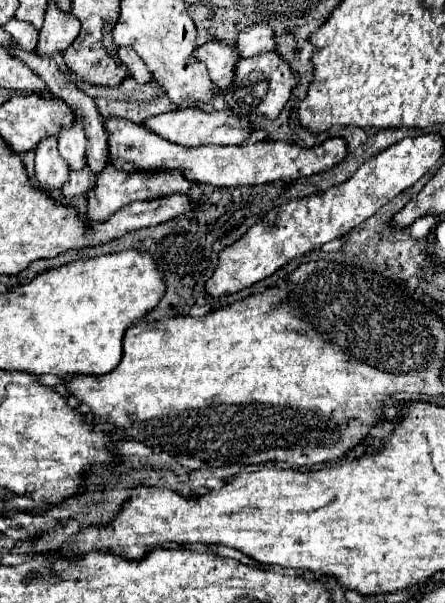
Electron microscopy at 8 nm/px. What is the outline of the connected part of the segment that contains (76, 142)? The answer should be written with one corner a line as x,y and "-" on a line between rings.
81,121
75,123
73,129
61,133
59,151
71,171
81,171
85,167
85,145
87,145
87,141
85,141

